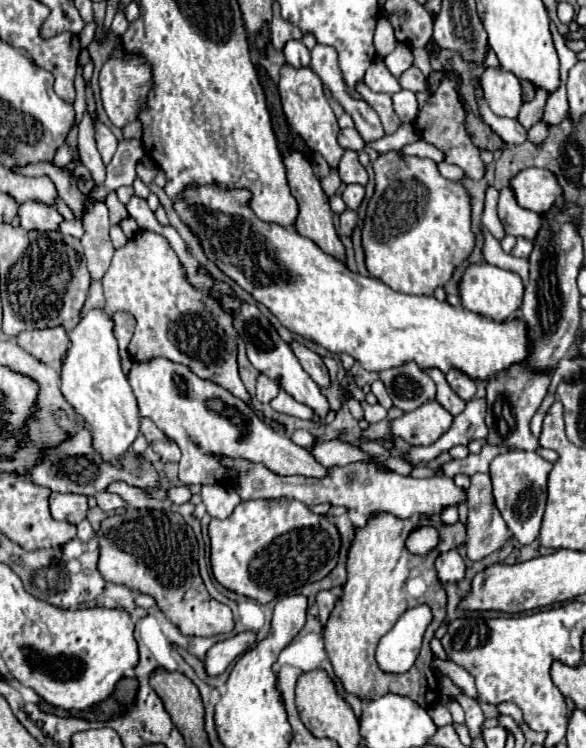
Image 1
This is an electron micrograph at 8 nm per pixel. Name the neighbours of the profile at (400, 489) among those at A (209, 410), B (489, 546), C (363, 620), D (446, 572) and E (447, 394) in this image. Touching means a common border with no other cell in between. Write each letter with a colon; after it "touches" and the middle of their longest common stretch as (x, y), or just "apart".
A: touches (267, 468)
B: touches (467, 495)
C: touches (400, 517)
D: apart
E: apart

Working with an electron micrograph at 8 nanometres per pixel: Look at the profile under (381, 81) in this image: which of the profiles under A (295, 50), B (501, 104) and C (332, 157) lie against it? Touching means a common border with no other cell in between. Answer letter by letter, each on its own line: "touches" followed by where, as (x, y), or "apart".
A: apart
B: apart
C: apart

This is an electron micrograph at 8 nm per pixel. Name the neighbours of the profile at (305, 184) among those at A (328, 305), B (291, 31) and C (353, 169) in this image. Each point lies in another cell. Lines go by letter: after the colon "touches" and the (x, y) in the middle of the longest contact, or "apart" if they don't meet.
A: touches (317, 245)
B: apart
C: apart

